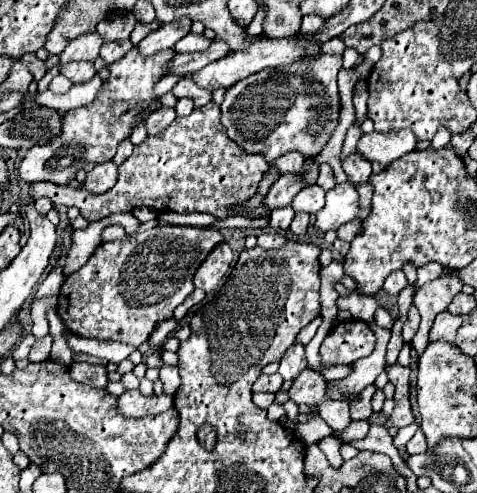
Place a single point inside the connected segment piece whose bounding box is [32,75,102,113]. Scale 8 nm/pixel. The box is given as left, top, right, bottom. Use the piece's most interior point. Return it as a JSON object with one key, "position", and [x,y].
{"position":[81,94]}

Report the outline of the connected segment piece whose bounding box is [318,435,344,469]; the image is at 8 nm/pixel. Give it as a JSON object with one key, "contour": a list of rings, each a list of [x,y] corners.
{"contour":[[[328,435],[328,437],[324,437],[324,439],[318,441],[318,447],[324,451],[324,455],[328,457],[328,461],[330,461],[330,465],[334,469],[340,469],[342,463],[344,463],[344,459],[340,457],[340,445],[342,443],[336,437],[332,437],[332,435]]]}

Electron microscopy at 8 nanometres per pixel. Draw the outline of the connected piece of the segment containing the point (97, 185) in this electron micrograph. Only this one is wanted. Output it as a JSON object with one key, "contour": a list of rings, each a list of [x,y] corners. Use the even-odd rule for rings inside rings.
{"contour":[[[108,161],[108,163],[94,165],[94,169],[88,171],[84,187],[92,193],[106,193],[108,189],[114,187],[116,179],[118,179],[118,169],[112,161]]]}

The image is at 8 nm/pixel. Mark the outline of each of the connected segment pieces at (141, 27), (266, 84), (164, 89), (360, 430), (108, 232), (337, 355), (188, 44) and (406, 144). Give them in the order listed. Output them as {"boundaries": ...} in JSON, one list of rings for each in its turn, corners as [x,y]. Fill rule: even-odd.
{"boundaries":[[[[154,19],[154,21],[152,21],[152,23],[148,23],[148,25],[144,25],[144,23],[136,23],[136,27],[134,27],[134,31],[132,31],[130,41],[132,41],[134,45],[138,45],[138,43],[148,35],[148,33],[156,31],[160,25],[162,25],[162,23],[160,23],[158,19]]],[[[318,53],[290,67],[258,71],[232,85],[222,103],[222,125],[228,137],[246,153],[262,153],[268,163],[274,163],[288,151],[300,151],[304,157],[318,155],[338,123],[340,97],[336,75],[340,69],[342,55]]],[[[166,75],[166,77],[162,77],[158,83],[156,83],[156,95],[164,95],[164,93],[168,93],[182,77],[186,77],[186,75]]],[[[350,423],[344,431],[342,431],[342,439],[346,441],[346,444],[352,441],[358,441],[358,439],[364,439],[366,433],[368,433],[368,423]]],[[[108,225],[104,231],[102,231],[102,241],[114,241],[114,239],[120,239],[124,237],[126,231],[120,227],[120,225]]],[[[342,321],[338,323],[320,347],[322,363],[326,365],[342,365],[354,363],[360,357],[366,357],[374,351],[376,335],[362,321]]],[[[188,33],[188,35],[174,45],[174,49],[178,51],[178,53],[204,51],[204,49],[208,49],[208,47],[210,47],[210,41],[208,41],[204,35],[194,35],[194,33]]],[[[398,129],[398,131],[386,131],[386,133],[370,133],[362,135],[358,141],[358,151],[368,159],[376,161],[382,167],[388,167],[394,159],[410,153],[416,149],[416,137],[412,135],[410,129]]]]}

